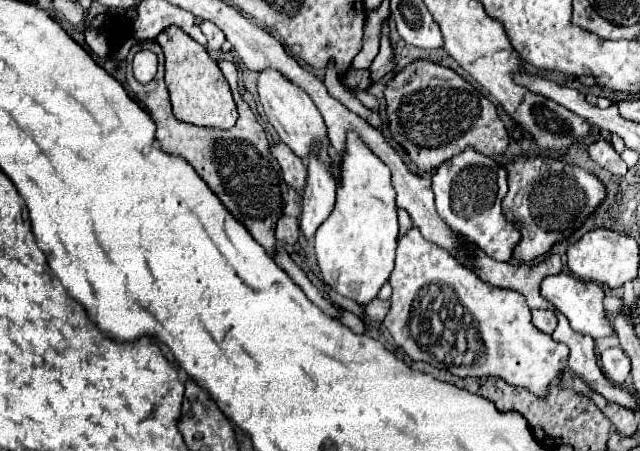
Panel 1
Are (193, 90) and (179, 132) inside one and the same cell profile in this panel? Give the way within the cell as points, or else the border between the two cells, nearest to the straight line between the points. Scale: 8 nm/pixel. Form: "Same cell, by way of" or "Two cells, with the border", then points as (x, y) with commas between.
Two cells, with the border (164, 64), (164, 82), (170, 95), (173, 113), (177, 116), (177, 119), (204, 127), (223, 128)

